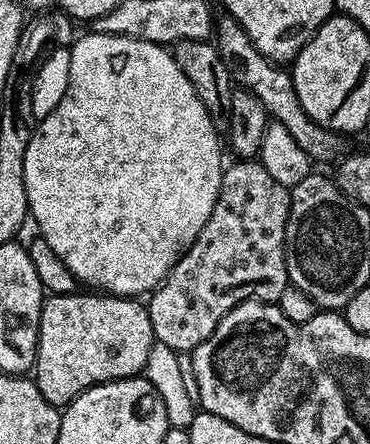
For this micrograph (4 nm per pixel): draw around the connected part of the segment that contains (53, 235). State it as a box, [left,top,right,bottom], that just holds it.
[24,31,224,299]

